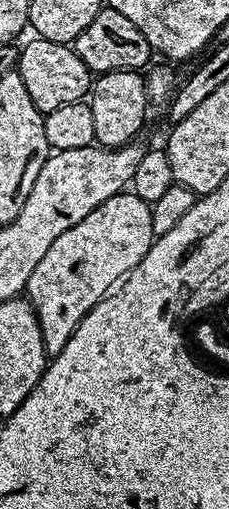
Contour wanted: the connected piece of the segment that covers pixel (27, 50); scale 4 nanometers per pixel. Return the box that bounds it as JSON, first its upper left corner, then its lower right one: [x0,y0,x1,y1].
[16,39,92,114]

